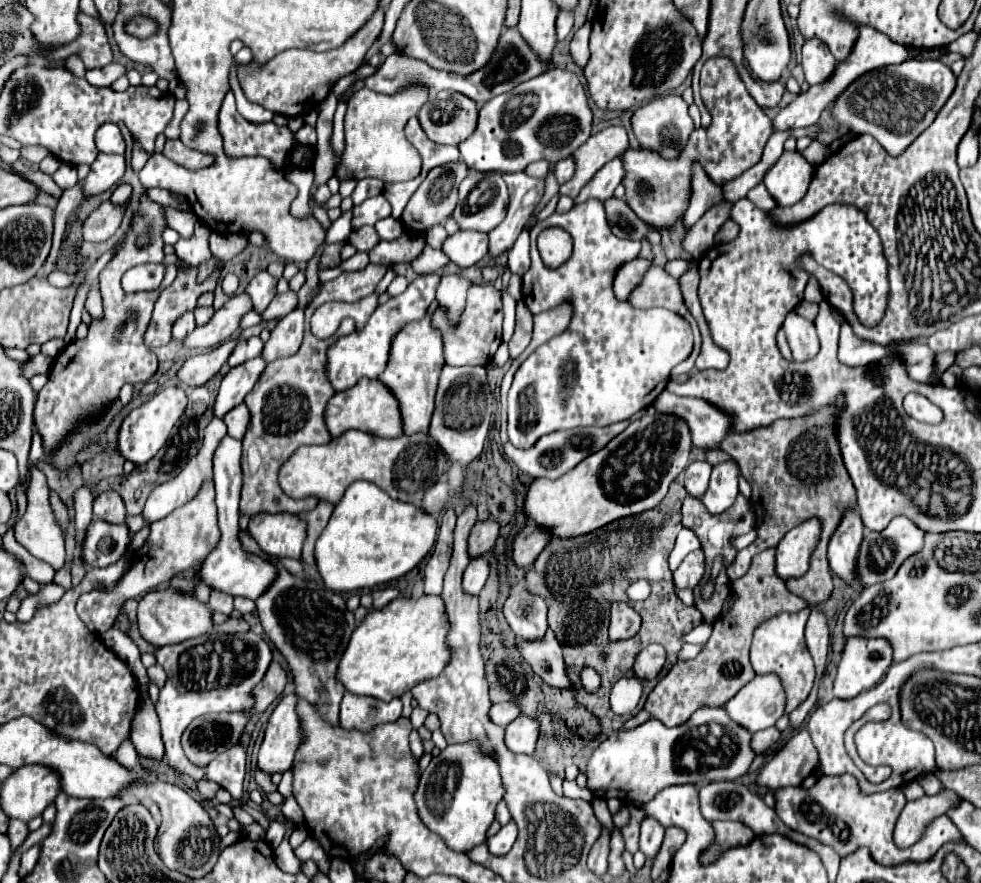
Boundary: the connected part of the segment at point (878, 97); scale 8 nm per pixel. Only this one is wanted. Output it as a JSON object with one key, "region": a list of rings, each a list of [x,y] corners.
{"region":[[[940,60],[906,62],[884,72],[884,86],[872,90],[870,96],[840,96],[834,106],[834,116],[852,132],[872,134],[892,156],[902,154],[936,118],[956,86],[956,76]]]}

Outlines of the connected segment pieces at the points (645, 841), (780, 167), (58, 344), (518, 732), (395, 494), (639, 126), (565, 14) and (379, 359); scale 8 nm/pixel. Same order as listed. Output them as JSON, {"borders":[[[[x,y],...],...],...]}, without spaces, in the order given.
{"borders":[[[[644,818],[640,826],[640,852],[646,856],[646,860],[654,862],[660,844],[664,838],[664,828],[654,818]]],[[[776,162],[764,176],[764,184],[780,206],[792,206],[808,190],[814,170],[804,170],[804,162]]],[[[52,338],[48,344],[44,344],[44,346],[42,346],[42,354],[56,358],[64,348],[66,348],[66,342],[64,342],[62,338],[58,338],[58,340],[56,340],[56,338]]],[[[518,716],[506,726],[504,742],[510,752],[516,754],[534,754],[538,740],[538,720],[528,716]]],[[[346,430],[342,436],[332,438],[330,444],[302,446],[282,464],[280,486],[294,500],[316,496],[318,500],[336,504],[352,482],[368,480],[380,486],[390,498],[420,506],[424,492],[446,472],[446,464],[448,460],[442,450],[432,440],[426,440],[424,434],[388,440],[360,430]]],[[[666,94],[666,96],[658,96],[648,104],[642,104],[634,116],[632,116],[632,130],[634,136],[638,138],[640,146],[644,148],[654,148],[658,152],[662,152],[666,158],[674,158],[678,156],[678,152],[684,148],[688,136],[694,130],[694,122],[688,114],[688,104],[682,100],[680,94]]],[[[560,10],[558,20],[556,20],[556,30],[558,30],[558,40],[564,40],[574,26],[574,12],[572,10]]],[[[424,274],[420,278],[416,278],[414,282],[408,284],[406,292],[400,296],[390,298],[386,304],[380,304],[376,308],[376,312],[370,316],[370,320],[366,322],[364,328],[354,330],[348,336],[338,338],[326,352],[326,366],[328,366],[328,378],[330,384],[336,392],[352,388],[360,378],[378,378],[388,362],[388,350],[390,350],[390,342],[394,338],[394,334],[412,320],[420,320],[426,314],[426,308],[432,304],[434,296],[436,296],[436,286],[440,282],[440,274]]]]}

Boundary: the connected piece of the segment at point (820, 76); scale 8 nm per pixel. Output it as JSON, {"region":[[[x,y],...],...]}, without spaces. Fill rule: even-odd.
{"region":[[[818,38],[804,42],[804,46],[802,46],[802,68],[804,68],[806,82],[810,86],[826,82],[826,78],[830,78],[830,74],[834,74],[836,64],[838,64],[836,58],[830,54],[830,50],[824,42],[820,42]]]}

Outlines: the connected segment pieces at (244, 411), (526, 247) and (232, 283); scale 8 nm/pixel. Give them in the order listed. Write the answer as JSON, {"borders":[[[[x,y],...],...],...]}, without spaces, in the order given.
{"borders":[[[[240,404],[224,416],[224,422],[228,426],[228,436],[232,436],[236,440],[242,440],[242,436],[246,432],[246,426],[250,422],[250,412],[244,404]]],[[[522,230],[518,236],[514,248],[508,252],[508,268],[514,274],[524,274],[530,266],[530,240],[528,240],[528,230]]],[[[228,274],[222,281],[221,287],[227,296],[232,296],[236,293],[239,286],[239,279],[234,274]]]]}

